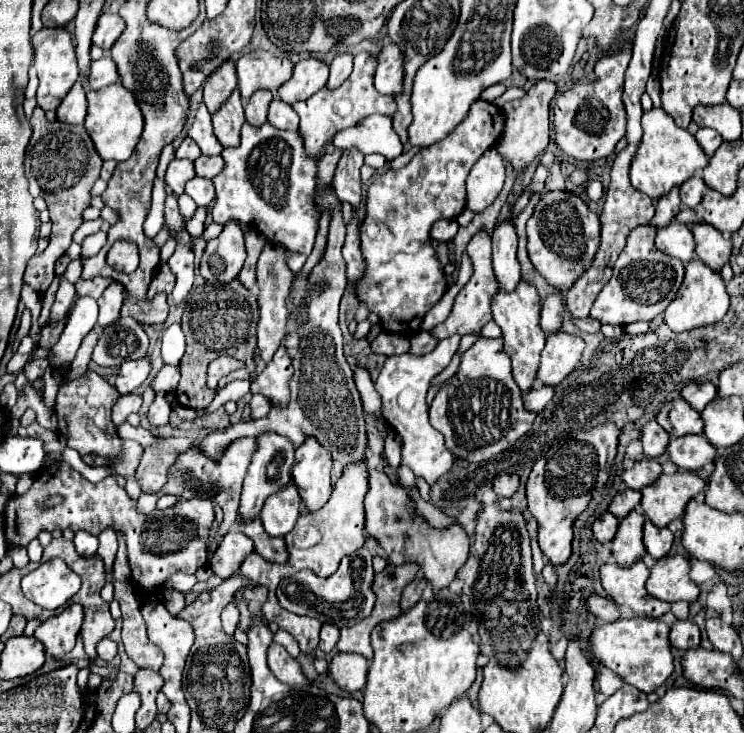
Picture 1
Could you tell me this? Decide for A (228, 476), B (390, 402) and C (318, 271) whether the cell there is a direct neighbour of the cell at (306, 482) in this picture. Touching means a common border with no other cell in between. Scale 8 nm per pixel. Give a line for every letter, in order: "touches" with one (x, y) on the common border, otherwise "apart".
A: apart
B: apart
C: touches (324, 448)

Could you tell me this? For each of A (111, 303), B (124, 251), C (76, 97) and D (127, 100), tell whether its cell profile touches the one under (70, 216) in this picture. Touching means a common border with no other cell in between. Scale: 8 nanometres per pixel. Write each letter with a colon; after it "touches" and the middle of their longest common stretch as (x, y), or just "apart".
A: apart
B: apart
C: touches (69, 122)
D: touches (93, 142)

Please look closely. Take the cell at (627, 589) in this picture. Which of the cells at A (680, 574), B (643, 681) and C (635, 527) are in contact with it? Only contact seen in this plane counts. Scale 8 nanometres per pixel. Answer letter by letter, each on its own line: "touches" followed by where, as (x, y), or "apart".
A: touches (652, 595)
B: touches (645, 616)
C: touches (625, 566)

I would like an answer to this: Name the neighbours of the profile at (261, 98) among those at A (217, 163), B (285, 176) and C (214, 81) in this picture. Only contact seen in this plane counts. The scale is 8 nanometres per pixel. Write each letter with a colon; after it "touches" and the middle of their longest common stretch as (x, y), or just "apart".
A: apart
B: touches (254, 125)
C: apart

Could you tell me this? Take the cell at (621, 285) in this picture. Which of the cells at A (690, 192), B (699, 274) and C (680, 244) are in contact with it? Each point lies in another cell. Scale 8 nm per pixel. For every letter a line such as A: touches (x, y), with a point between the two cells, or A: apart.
A: apart
B: touches (676, 291)
C: touches (664, 252)

